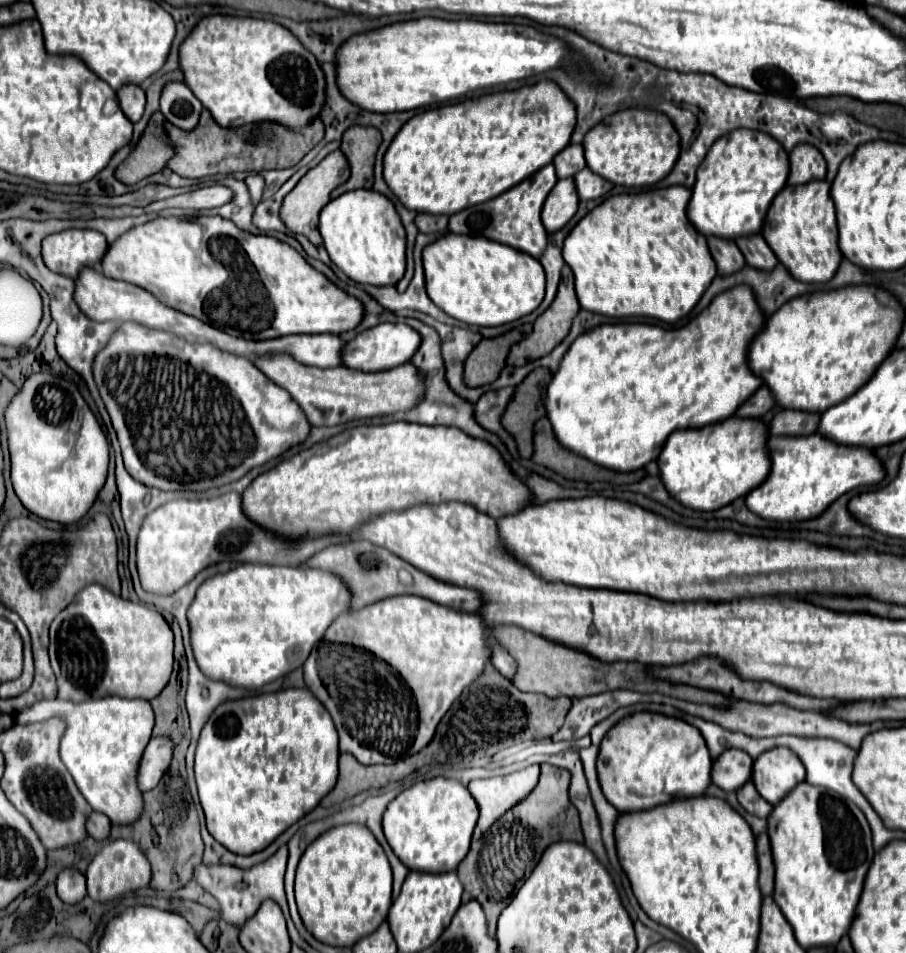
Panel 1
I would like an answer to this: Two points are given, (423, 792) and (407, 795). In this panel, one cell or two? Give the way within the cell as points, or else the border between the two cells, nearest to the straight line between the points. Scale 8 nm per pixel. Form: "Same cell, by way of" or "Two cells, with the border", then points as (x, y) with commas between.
Same cell, by way of (415, 794)

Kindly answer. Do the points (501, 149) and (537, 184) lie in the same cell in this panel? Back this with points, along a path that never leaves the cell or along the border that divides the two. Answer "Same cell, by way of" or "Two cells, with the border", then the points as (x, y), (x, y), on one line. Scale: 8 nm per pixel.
Two cells, with the border (495, 198), (509, 191), (518, 183), (524, 182), (524, 179), (536, 174), (536, 171), (539, 171), (542, 167), (553, 163)

